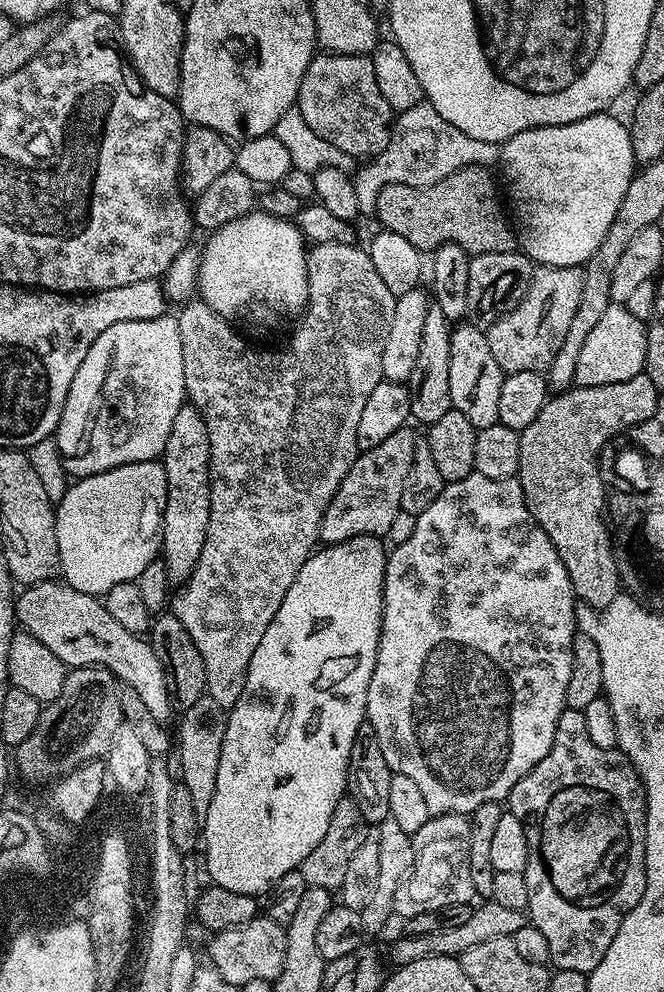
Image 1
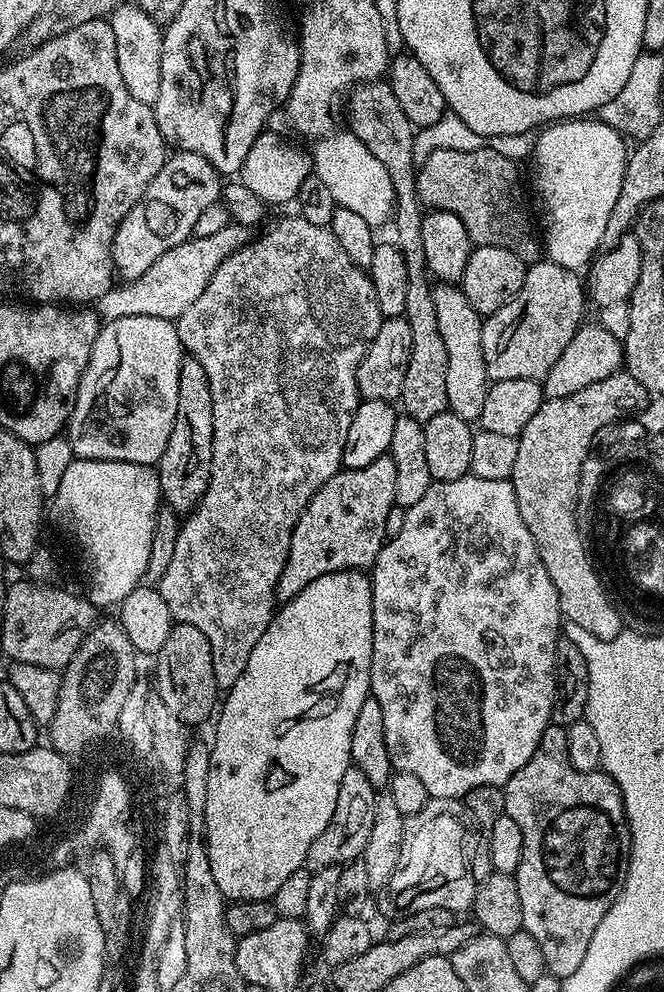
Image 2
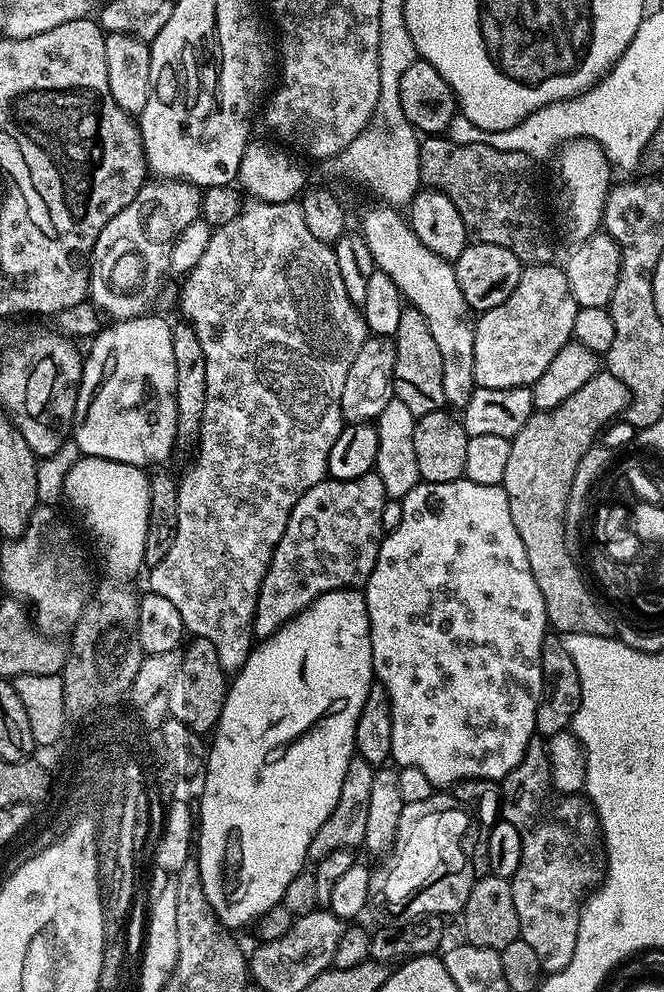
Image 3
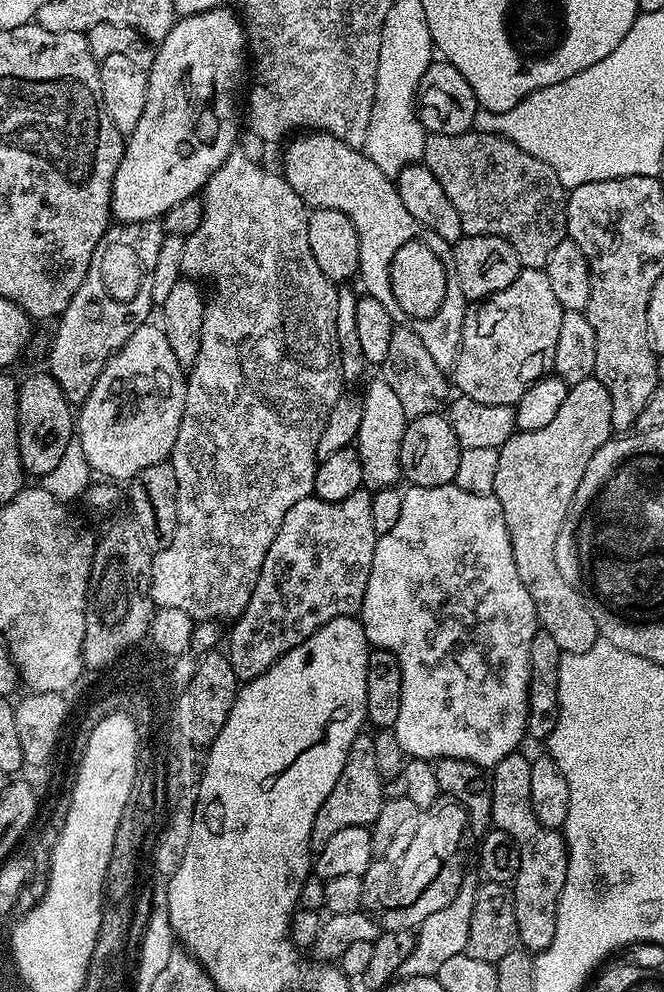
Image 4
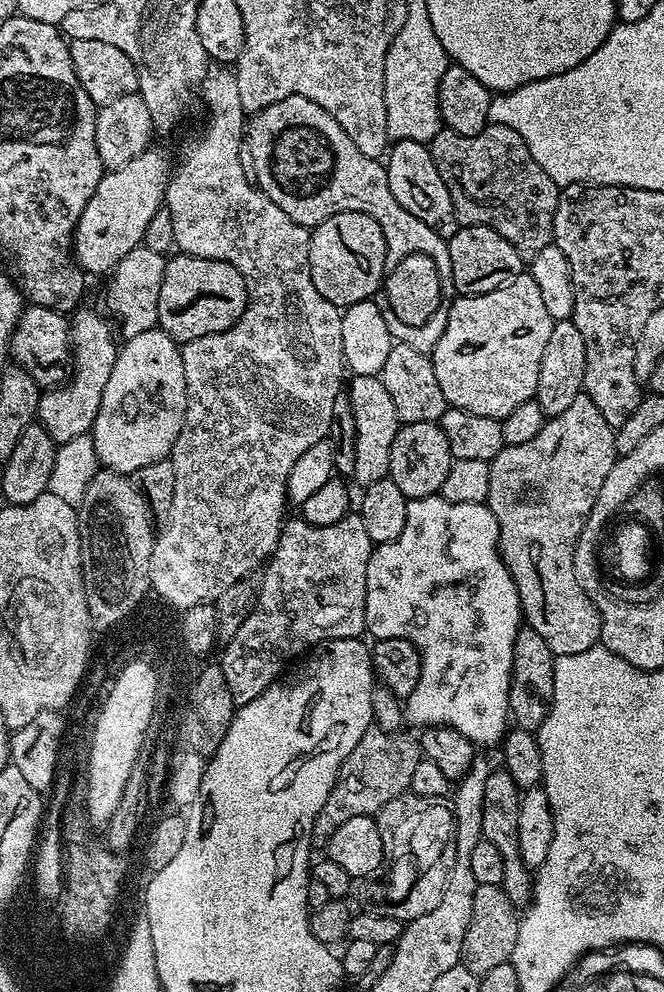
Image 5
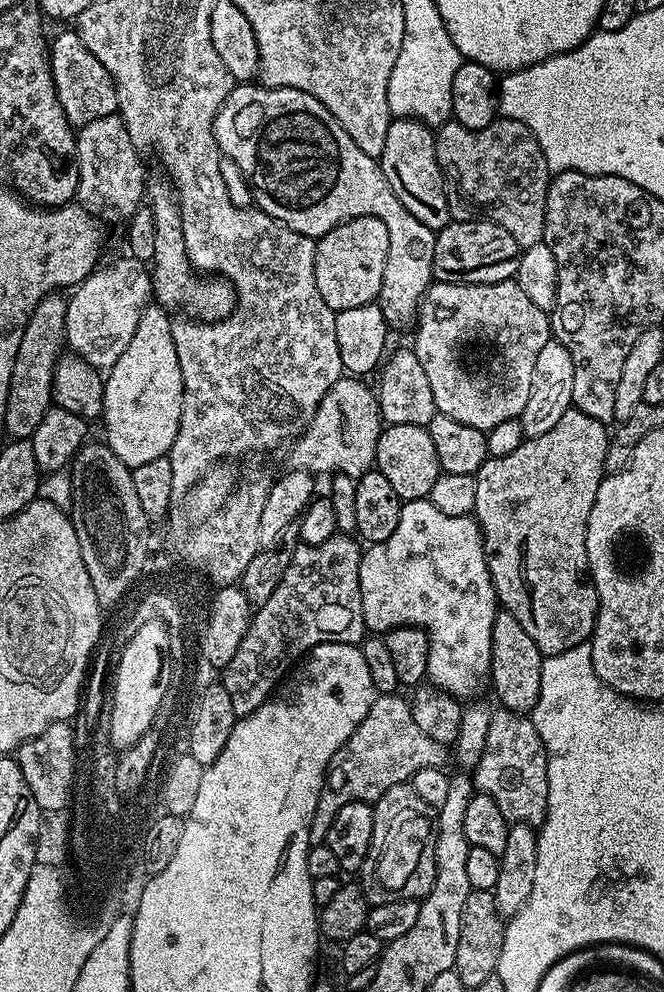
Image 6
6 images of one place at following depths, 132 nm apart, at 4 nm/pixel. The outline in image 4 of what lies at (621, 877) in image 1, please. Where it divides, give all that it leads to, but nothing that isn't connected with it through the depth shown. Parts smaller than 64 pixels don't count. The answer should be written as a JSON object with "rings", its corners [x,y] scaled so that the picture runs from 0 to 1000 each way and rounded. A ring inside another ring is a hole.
{"rings":[[[779,756],[768,759],[756,768],[739,775],[741,787],[741,830],[748,835],[762,837],[768,845],[783,855],[783,872],[777,886],[768,892],[771,908],[774,909],[774,925],[780,929],[783,952],[794,959],[806,962],[819,960],[834,950],[834,933],[837,932],[837,914],[840,905],[846,901],[846,893],[852,887],[852,873],[855,872],[855,852],[842,838],[816,833],[801,816],[798,808],[798,766],[788,762],[788,757]]]}

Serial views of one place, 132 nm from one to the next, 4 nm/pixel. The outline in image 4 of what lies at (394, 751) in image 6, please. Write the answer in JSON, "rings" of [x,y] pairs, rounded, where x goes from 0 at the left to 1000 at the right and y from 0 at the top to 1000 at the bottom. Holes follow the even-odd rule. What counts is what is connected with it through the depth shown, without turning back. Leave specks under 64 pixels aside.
{"rings":[[[544,740],[533,744],[527,752],[527,760],[521,760],[521,772],[515,772],[515,780],[509,780],[509,788],[503,788],[503,796],[485,808],[470,834],[468,854],[480,857],[497,849],[509,837],[521,837],[521,833],[545,833],[553,835],[565,831],[581,805],[581,787],[569,780],[569,771],[563,764],[563,748],[560,742]]]}

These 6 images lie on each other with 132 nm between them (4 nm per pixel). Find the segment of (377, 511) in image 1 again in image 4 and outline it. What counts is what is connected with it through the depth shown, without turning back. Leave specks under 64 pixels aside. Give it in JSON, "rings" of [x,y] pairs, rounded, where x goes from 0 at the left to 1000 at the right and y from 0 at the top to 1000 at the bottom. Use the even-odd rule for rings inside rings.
{"rings":[[[545,490],[509,506],[491,506],[471,498],[437,510],[431,522],[425,522],[419,542],[413,542],[407,554],[401,554],[401,567],[395,567],[383,599],[377,599],[370,615],[348,630],[349,642],[343,645],[340,660],[352,671],[357,686],[389,683],[389,679],[419,667],[425,659],[443,655],[443,651],[467,643],[467,639],[491,627],[541,618],[551,599],[551,587],[557,587],[557,571],[563,567],[563,550],[569,543],[563,534],[563,517],[557,514],[559,505],[560,496]]]}

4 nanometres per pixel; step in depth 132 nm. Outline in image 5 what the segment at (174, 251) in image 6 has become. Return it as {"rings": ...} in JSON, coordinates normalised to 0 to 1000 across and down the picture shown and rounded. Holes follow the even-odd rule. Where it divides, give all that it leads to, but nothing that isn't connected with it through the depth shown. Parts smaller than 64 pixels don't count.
{"rings":[[[265,256],[248,268],[238,299],[236,328],[242,335],[276,349],[292,341],[336,335],[357,327],[373,304],[373,285],[351,266],[339,262]]]}

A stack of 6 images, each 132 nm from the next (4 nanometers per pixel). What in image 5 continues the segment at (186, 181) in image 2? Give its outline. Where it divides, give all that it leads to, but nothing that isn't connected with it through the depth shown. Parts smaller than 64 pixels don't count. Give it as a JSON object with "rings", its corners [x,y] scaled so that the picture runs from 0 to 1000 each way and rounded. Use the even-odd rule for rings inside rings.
{"rings":[[[122,309],[105,323],[105,378],[95,389],[62,394],[54,414],[54,423],[65,428],[86,450],[105,446],[105,442],[137,436],[142,421],[148,421],[148,409],[154,409],[154,393],[160,393],[160,384],[172,373],[178,354],[178,335],[170,324],[167,323],[167,327],[166,324],[155,323],[139,310],[125,310]]]}

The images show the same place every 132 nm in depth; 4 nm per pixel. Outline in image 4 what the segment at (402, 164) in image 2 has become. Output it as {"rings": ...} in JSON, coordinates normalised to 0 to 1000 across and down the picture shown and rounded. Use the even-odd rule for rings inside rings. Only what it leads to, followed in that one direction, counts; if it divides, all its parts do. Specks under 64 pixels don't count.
{"rings":[[[607,329],[592,330],[575,374],[575,382],[584,386],[587,393],[593,393],[599,405],[605,405],[605,413],[617,421],[663,415],[676,406],[676,380],[670,372],[663,371],[654,361],[648,361],[642,348],[637,347],[636,341],[630,341],[630,337],[623,337],[623,333]]]}

